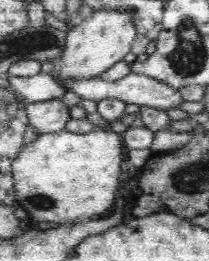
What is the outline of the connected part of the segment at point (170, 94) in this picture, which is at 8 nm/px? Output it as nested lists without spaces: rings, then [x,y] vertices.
[[[132,71],[115,81],[107,81],[99,76],[94,79],[74,80],[70,87],[72,87],[72,94],[77,94],[84,100],[122,100],[127,104],[138,104],[140,107],[149,106],[160,111],[166,111],[168,108],[176,109],[184,101],[178,89],[152,77]]]

